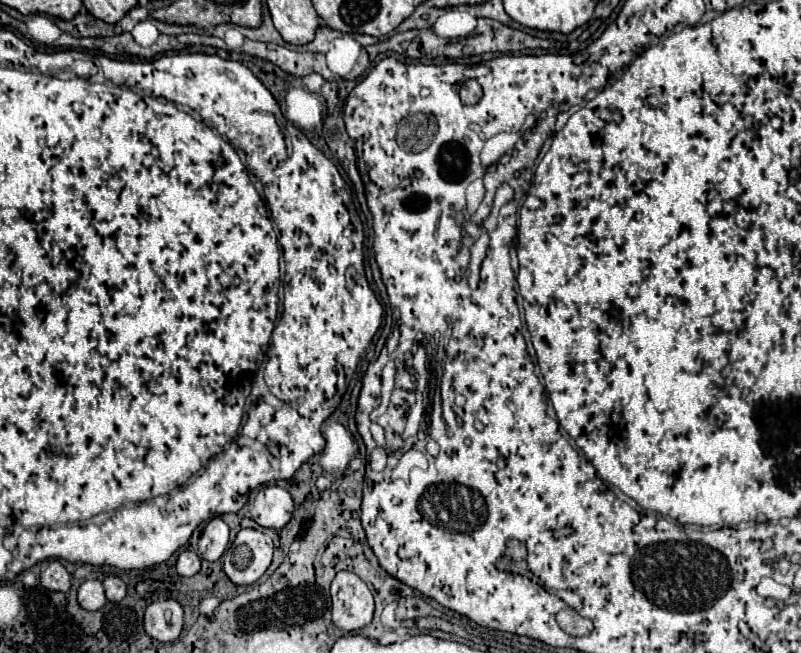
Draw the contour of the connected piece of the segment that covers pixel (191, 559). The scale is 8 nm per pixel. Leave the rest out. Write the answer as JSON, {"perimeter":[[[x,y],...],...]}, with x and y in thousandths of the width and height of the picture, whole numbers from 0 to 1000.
{"perimeter":[[[228,842],[228,845],[223,848],[223,855],[221,855],[218,870],[221,870],[221,876],[223,876],[226,882],[241,882],[241,879],[246,879],[248,870],[251,870],[251,855],[248,855],[241,842]]]}

